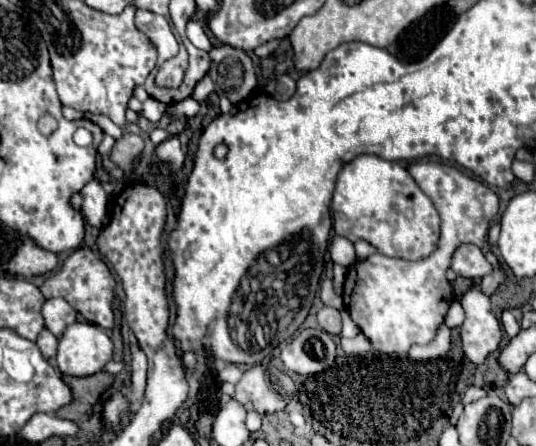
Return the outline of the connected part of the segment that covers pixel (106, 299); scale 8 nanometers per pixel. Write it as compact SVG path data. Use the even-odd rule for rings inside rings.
M87 247L77 249L75 253L71 253L65 263L63 269L55 275L51 275L43 287L41 293L51 299L51 297L63 297L73 309L77 309L87 321L97 323L101 327L113 327L113 311L111 311L111 301L115 297L113 293L115 289L115 279L111 277L111 271L107 269L107 265Z

